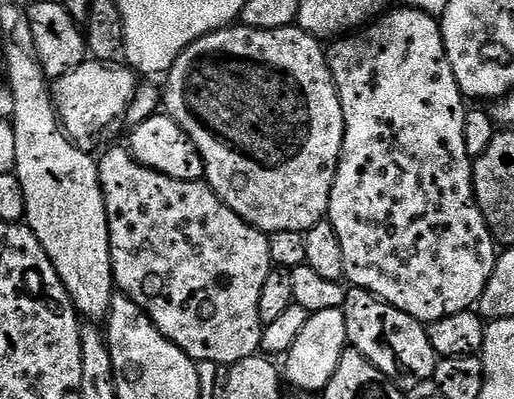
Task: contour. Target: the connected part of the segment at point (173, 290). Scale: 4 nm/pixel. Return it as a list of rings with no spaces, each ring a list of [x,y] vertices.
[[[125,145],[112,147],[103,158],[97,159],[97,164],[98,179],[102,185],[102,195],[108,216],[115,287],[126,297],[131,298],[139,308],[146,311],[146,315],[153,320],[161,334],[168,340],[172,340],[176,348],[180,348],[194,362],[211,362],[219,368],[229,368],[235,366],[240,360],[248,360],[248,356],[259,353],[262,348],[263,327],[260,320],[260,291],[264,280],[268,277],[268,272],[272,269],[267,235],[257,230],[252,224],[248,224],[240,216],[236,216],[236,212],[232,212],[232,208],[228,208],[228,204],[224,204],[220,196],[216,196],[214,189],[207,186],[205,181],[176,180],[172,176],[161,174],[159,170],[153,170],[137,162]]]

